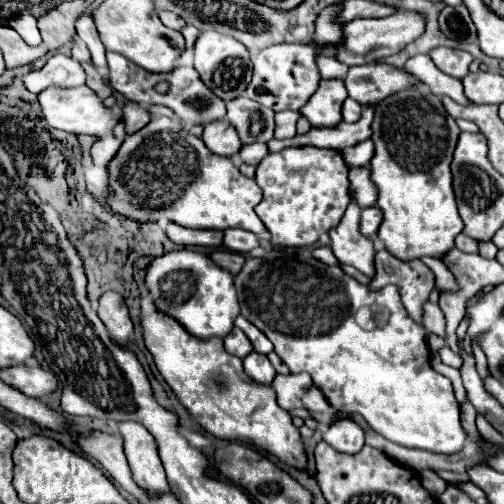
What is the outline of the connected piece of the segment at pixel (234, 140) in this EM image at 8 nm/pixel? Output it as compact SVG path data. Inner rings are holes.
M215 120L211 124L205 126L203 132L203 142L207 144L207 148L213 154L221 154L221 156L233 156L241 150L241 140L235 132L235 128L227 122L227 120Z

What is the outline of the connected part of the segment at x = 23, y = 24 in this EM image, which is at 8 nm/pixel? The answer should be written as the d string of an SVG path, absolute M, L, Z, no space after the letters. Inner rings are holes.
M31 14L15 16L15 18L11 18L9 26L15 28L15 30L25 38L27 44L35 46L35 44L41 42L41 32L39 32L39 28L37 28L37 18L35 18L35 16L31 16Z

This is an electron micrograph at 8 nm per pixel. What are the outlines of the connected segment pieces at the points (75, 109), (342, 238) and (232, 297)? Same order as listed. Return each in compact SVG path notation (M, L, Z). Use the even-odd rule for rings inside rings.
M51 86L51 88L45 88L43 92L39 92L37 100L41 104L43 118L45 118L45 122L49 126L65 130L65 132L73 132L73 134L103 136L103 134L111 132L113 124L117 124L117 120L121 118L113 110L105 108L101 104L101 100L97 98L97 94L93 90L89 90L87 86L77 86L77 88L57 88L57 86Z
M353 198L341 224L329 232L333 240L331 248L341 264L351 264L363 274L367 274L369 278L373 278L375 276L375 268L373 268L375 248L373 248L373 240L359 232L361 210L363 208Z
M173 250L155 258L147 266L145 286L159 314L177 320L189 334L197 338L225 336L239 316L239 302L233 286L233 276L209 260L209 256L195 250Z

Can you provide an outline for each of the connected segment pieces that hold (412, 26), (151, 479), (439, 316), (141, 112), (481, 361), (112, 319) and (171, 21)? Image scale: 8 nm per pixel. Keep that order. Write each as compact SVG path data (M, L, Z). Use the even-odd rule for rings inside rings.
M397 10L391 16L385 18L361 18L351 20L345 24L345 40L337 46L337 60L347 66L359 66L369 64L379 58L391 56L405 48L409 42L417 40L425 32L425 14L411 12L411 10Z
M121 422L119 432L123 436L125 454L127 454L135 484L141 490L149 492L149 496L169 492L165 470L157 454L155 438L147 432L147 428L137 422Z
M431 302L425 304L425 330L439 334L441 338L447 336L445 334L445 316L437 304L431 304Z
M125 102L125 106L123 106L123 118L125 118L127 132L137 132L139 128L143 128L149 122L147 110L141 108L137 102Z
M477 338L471 340L471 348L473 348L473 356L475 356L475 360L477 360L477 372L479 372L481 378L485 378L487 372L489 372L489 370L487 370L487 358L485 358L485 354L483 354Z
M105 292L99 298L99 318L103 320L103 324L107 326L109 334L121 344L125 346L131 332L133 332L133 322L129 316L129 308L125 304L125 296L119 292Z
M159 12L159 18L161 18L161 22L165 24L165 26L169 26L171 30L177 30L177 32L181 32L183 28L185 28L185 20L181 20L177 14L173 14L173 12Z

